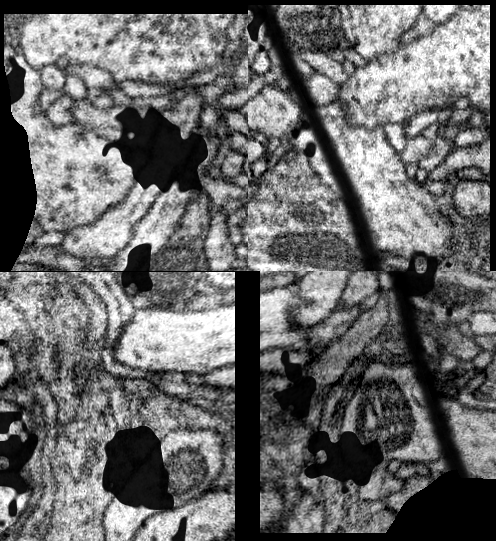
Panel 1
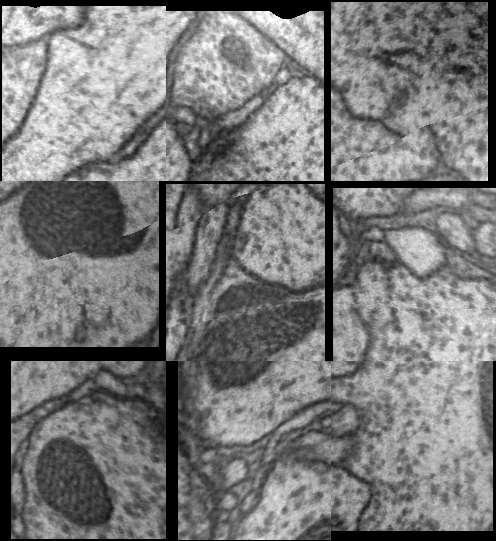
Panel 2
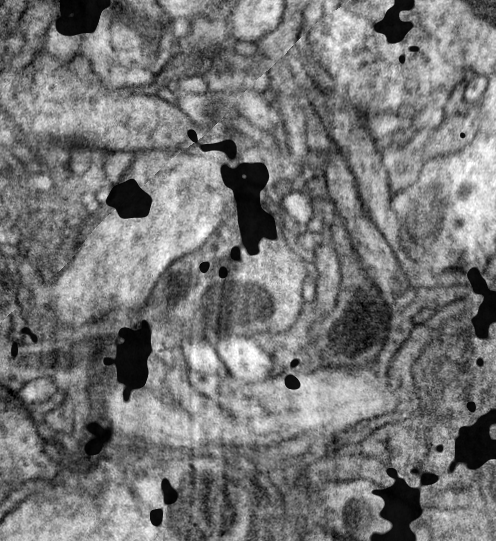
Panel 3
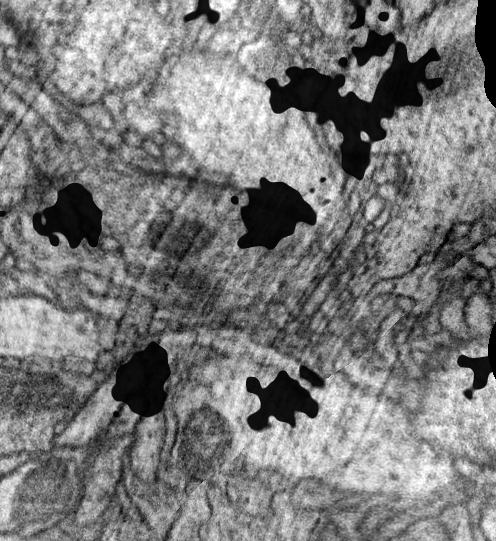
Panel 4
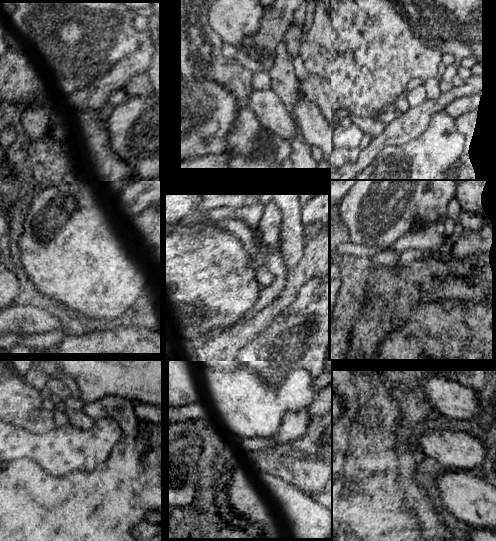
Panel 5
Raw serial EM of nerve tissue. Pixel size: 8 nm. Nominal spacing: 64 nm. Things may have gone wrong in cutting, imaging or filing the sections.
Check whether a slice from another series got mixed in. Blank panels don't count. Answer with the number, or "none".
2

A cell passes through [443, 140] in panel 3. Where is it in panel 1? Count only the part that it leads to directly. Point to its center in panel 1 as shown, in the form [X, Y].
[60, 113]

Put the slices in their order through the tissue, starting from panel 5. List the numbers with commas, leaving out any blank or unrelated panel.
5, 3, 1, 4

